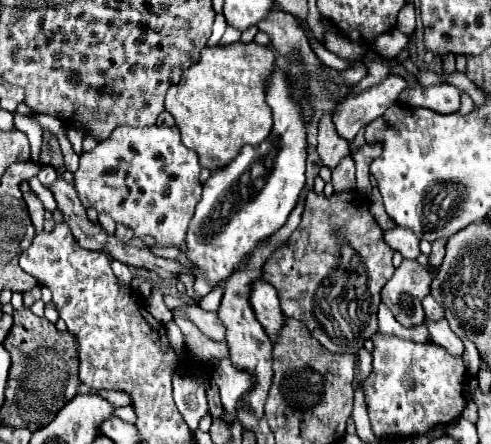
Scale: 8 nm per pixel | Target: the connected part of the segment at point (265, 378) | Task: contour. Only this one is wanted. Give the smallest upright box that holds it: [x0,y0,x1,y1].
[218,200,304,416]

